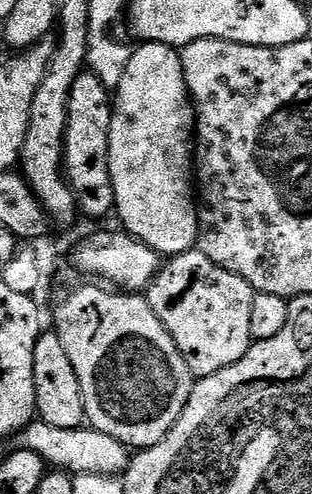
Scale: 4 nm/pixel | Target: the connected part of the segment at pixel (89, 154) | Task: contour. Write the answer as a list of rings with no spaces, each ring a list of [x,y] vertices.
[[[84,72],[72,84],[70,89],[70,103],[68,104],[68,120],[66,121],[66,135],[62,140],[62,160],[70,190],[78,202],[78,209],[83,215],[90,218],[106,218],[115,213],[114,185],[110,175],[110,125],[114,107],[112,94],[109,89],[91,72]]]

